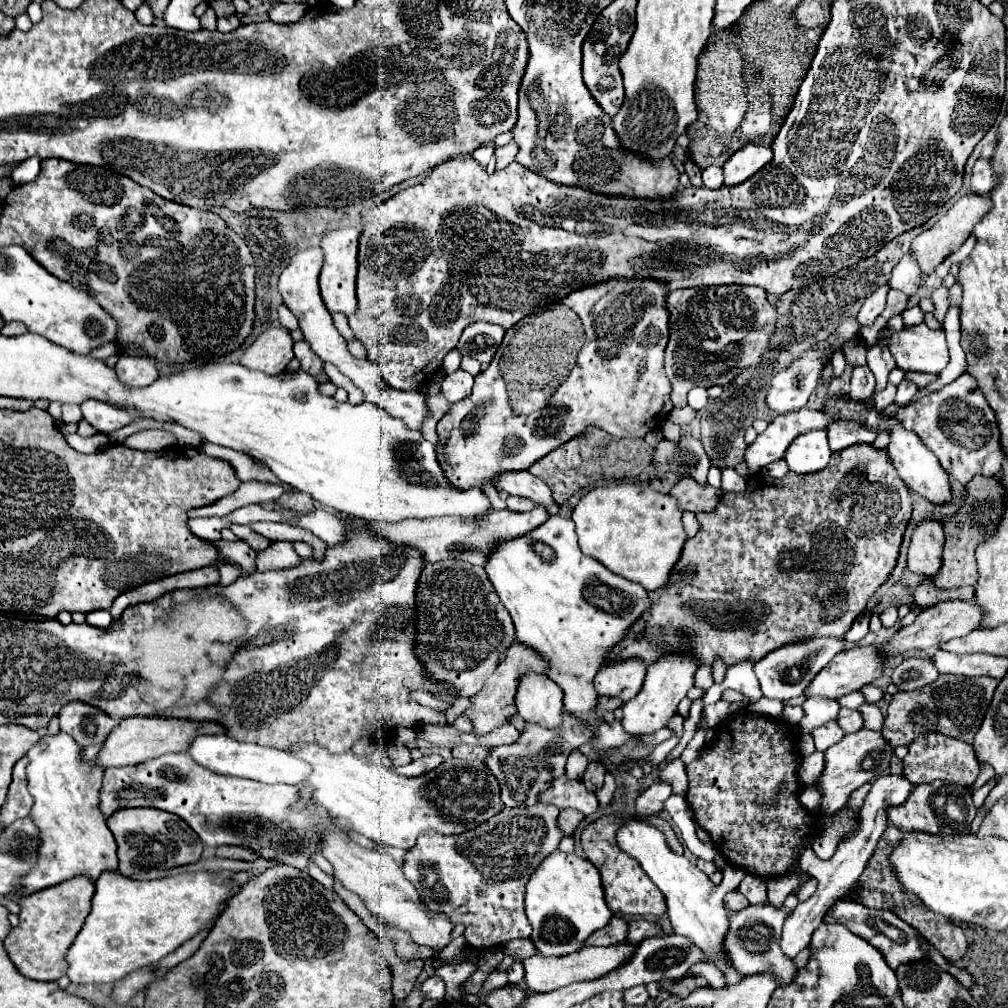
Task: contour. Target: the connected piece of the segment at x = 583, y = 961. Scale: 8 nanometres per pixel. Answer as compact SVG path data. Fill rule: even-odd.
M625 940L621 944L613 946L603 946L603 948L581 948L579 952L567 954L567 956L541 956L535 954L529 960L525 960L525 986L531 992L551 992L555 988L573 984L573 982L583 982L583 980L595 980L615 968L619 968L625 960L629 960L635 952L635 946Z

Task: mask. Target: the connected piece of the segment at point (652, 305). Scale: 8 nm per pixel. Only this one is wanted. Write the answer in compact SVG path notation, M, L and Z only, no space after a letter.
M609 280L607 284L585 286L585 288L579 288L579 290L571 292L571 294L567 294L567 296L563 298L563 302L565 302L569 308L573 308L573 310L581 316L581 322L585 324L585 336L587 336L585 348L581 348L581 352L579 352L579 356L577 356L577 364L573 366L573 372L569 372L565 384L561 384L561 388L553 390L553 392L549 394L549 398L545 400L543 408L537 410L537 412L531 412L531 414L517 414L517 412L513 410L511 400L513 400L513 398L519 400L519 392L511 392L511 390L515 390L513 384L509 384L509 390L507 390L507 384L505 384L505 380L503 380L503 374L497 372L497 360L491 360L489 368L477 374L477 380L475 380L475 384L473 384L471 396L465 398L465 400L461 400L461 402L457 402L457 404L453 404L453 406L449 408L449 412L437 422L437 436L439 436L437 460L439 460L441 468L443 468L445 478L449 480L449 484L453 484L453 488L461 488L461 490L465 490L465 488L481 488L485 482L495 480L497 474L529 470L531 464L535 464L537 460L541 460L543 456L547 456L551 450L559 448L559 446L565 444L567 440L571 440L571 438L575 438L577 434L581 434L587 426L603 428L605 432L609 432L609 434L613 434L613 436L617 436L617 438L643 438L649 430L657 430L657 428L663 424L663 420L667 418L667 414L671 412L671 408L673 408L673 406L671 406L671 400L669 400L671 384L669 384L669 380L667 380L667 376L665 376L665 370L663 370L663 352L665 352L665 344L667 344L667 340L669 340L669 312L667 312L667 308L665 308L667 294L669 294L669 290L667 290L661 282L657 282L657 280Z

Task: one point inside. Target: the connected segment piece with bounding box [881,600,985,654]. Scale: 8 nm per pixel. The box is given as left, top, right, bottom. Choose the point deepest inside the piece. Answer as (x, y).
(949, 619)

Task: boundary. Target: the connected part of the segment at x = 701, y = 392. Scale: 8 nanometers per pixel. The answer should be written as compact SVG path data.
M693 388L691 392L689 392L689 406L693 408L693 410L701 410L701 408L705 408L707 406L707 390L705 388Z

